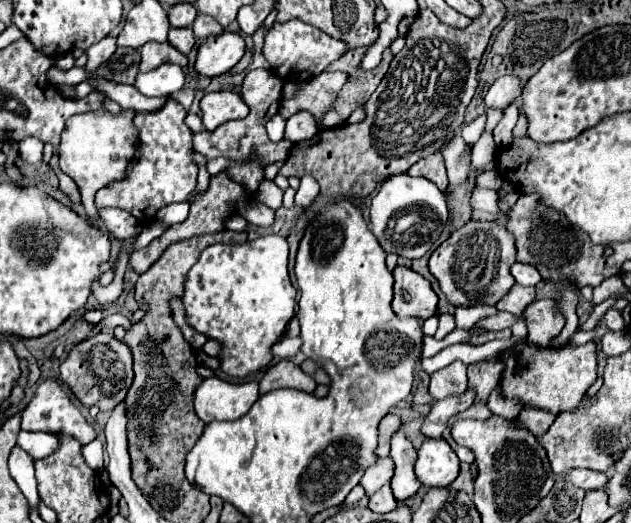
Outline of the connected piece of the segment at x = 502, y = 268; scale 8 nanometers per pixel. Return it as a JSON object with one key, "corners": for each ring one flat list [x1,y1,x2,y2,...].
{"corners":[[466,222,430,256,430,272,454,306,496,304,514,286,510,266,516,262,514,236,498,222]]}

